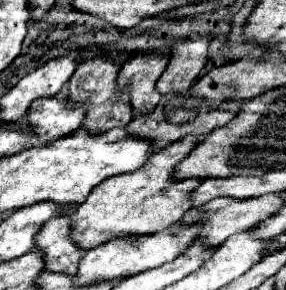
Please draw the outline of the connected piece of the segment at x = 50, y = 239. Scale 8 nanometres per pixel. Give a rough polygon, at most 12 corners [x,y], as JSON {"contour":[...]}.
{"contour":[[68,218],[48,220],[36,236],[44,268],[76,274],[84,248]]}

